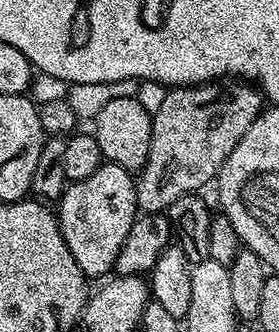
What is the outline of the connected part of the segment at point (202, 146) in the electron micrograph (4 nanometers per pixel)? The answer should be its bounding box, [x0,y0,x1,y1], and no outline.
[136,80,263,214]

